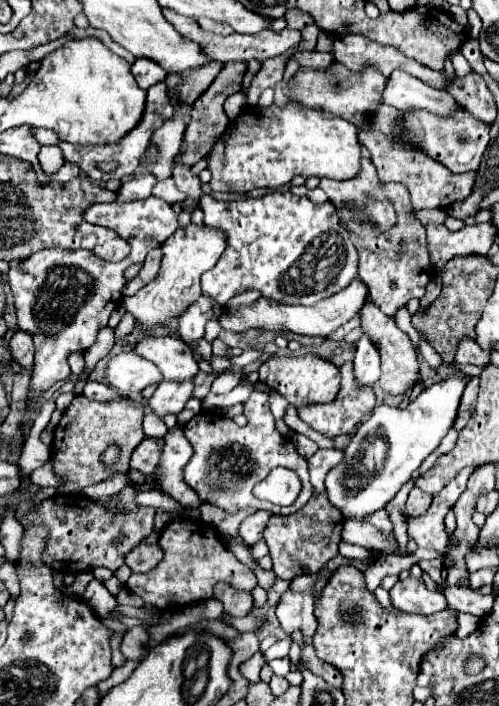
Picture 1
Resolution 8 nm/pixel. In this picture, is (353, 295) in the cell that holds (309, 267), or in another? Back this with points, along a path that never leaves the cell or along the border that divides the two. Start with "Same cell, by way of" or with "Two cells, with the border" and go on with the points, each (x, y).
Two cells, with the border (262, 297), (273, 298), (278, 302), (289, 305), (313, 306), (324, 298), (340, 293), (340, 290), (347, 288), (350, 282), (358, 277)

